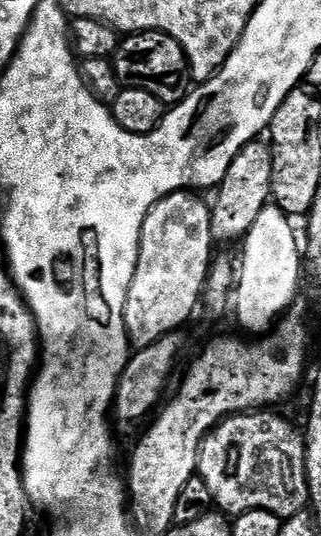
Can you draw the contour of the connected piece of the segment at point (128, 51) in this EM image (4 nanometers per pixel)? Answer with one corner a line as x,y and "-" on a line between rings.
144,31
131,33
119,44
119,50
113,56
115,72
119,74
120,84
149,89
153,97
161,97
161,101
174,105
182,101
193,90
191,66
181,45
160,31

